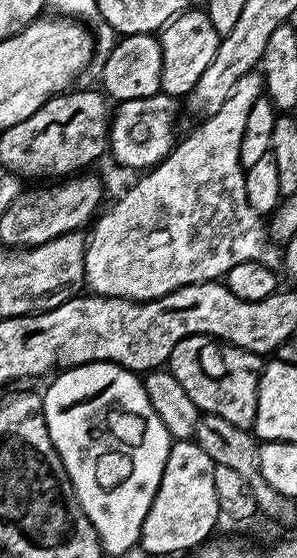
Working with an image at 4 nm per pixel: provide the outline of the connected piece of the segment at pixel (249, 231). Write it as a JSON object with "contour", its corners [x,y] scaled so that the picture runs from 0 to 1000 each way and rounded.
{"contour":[[[882,129],[811,134],[798,156],[785,156],[771,177],[758,177],[727,203],[684,210],[673,224],[620,253],[613,247],[556,287],[492,305],[471,315],[481,319],[431,346],[404,349],[401,362],[377,375],[350,373],[316,391],[306,419],[296,416],[286,425],[293,441],[279,480],[290,516],[306,516],[296,520],[316,530],[512,539],[626,511],[761,498],[798,471],[862,468],[919,484],[943,480],[943,441],[906,423],[889,391],[838,371],[825,349],[825,305],[805,290],[811,242],[825,242],[838,199],[889,167]]]}

